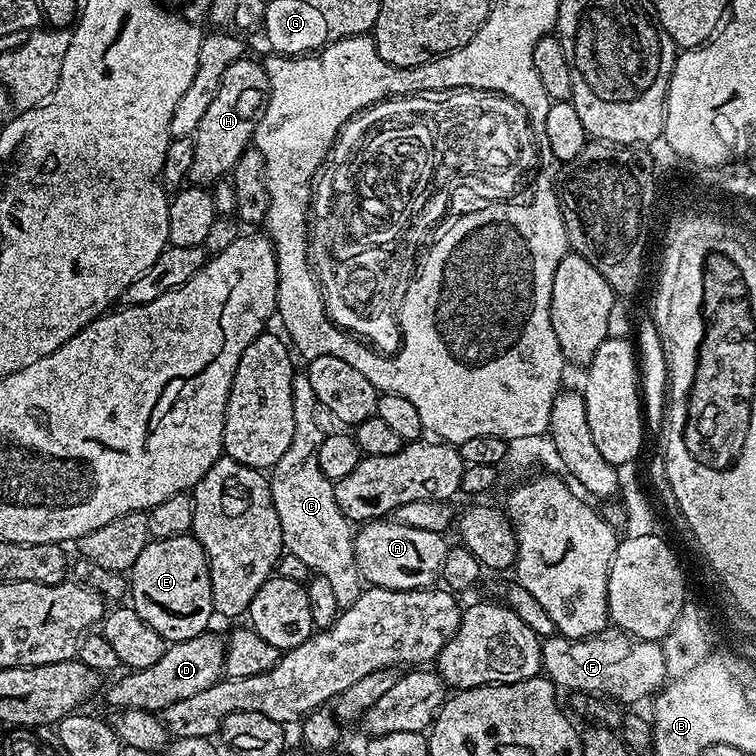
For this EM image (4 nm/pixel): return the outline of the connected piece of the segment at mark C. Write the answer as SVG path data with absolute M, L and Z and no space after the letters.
M300 370L293 375L292 397L294 398L294 438L290 438L290 450L286 450L286 454L282 454L282 458L278 458L278 462L270 469L274 510L278 510L278 522L282 526L282 542L286 551L294 554L294 558L306 562L309 573L330 581L330 587L338 598L338 606L343 610L349 608L359 598L362 591L362 577L352 546L353 525L342 514L342 510L338 510L338 502L334 498L335 483L328 480L326 474L322 474L322 466L318 466L318 446L322 446L326 432L325 429L320 429L320 424L316 421L318 405L314 386L310 386L307 371Z

